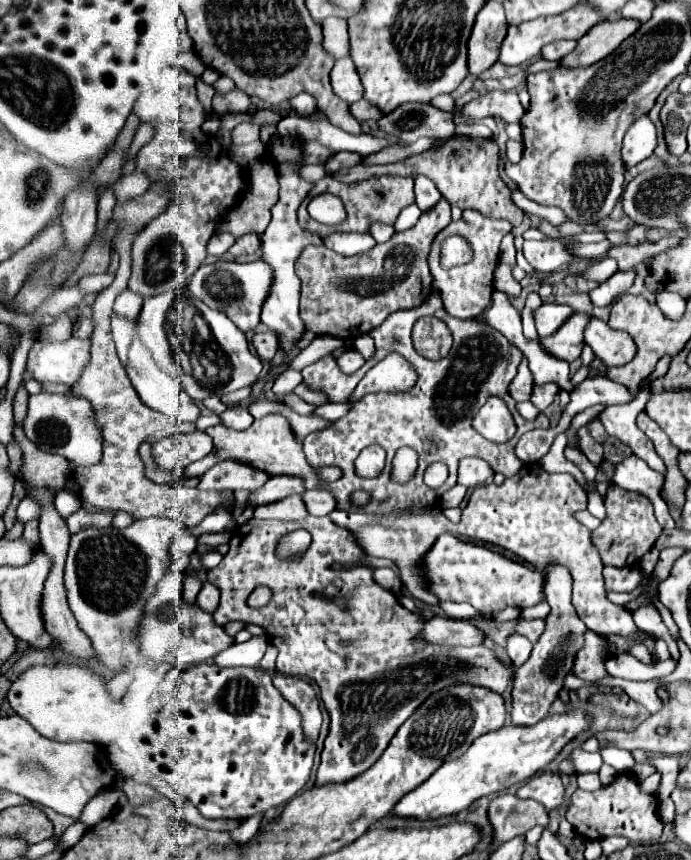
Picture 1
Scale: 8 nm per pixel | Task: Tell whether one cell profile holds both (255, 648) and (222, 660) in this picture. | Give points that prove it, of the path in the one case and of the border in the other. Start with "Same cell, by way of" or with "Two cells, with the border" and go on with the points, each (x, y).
Same cell, by way of (238, 657)

